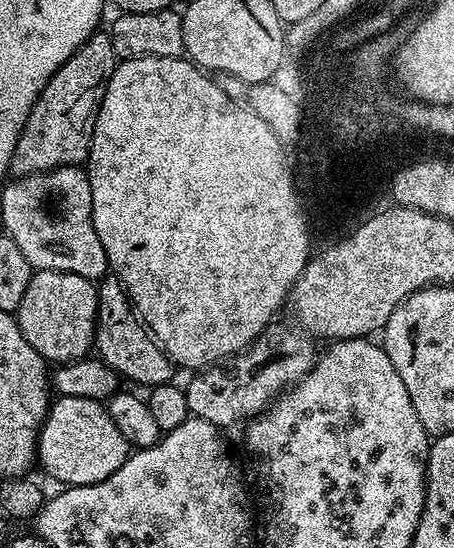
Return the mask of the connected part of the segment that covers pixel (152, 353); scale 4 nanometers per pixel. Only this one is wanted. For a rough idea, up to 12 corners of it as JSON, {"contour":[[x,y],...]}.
{"contour":[[117,276],[97,281],[93,351],[123,381],[169,384],[175,365]]}

